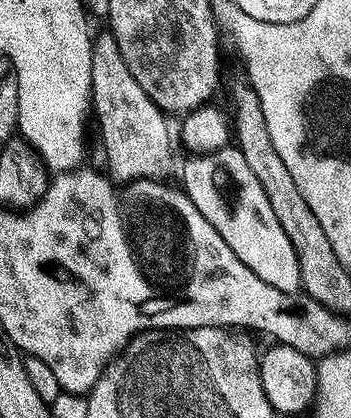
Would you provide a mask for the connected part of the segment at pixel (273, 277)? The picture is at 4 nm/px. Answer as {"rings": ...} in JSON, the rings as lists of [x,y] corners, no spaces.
{"rings":[[[226,147],[214,153],[186,158],[180,184],[195,207],[199,207],[203,219],[207,219],[207,223],[223,235],[227,247],[231,247],[231,251],[235,251],[235,255],[239,255],[239,259],[247,263],[247,267],[251,267],[263,283],[279,287],[279,291],[296,294],[301,289],[301,276],[295,247],[291,247],[287,231],[279,227],[279,219],[275,219],[275,211],[271,211],[267,191],[263,191],[255,171],[247,167],[247,159],[243,159],[240,149]]]}

